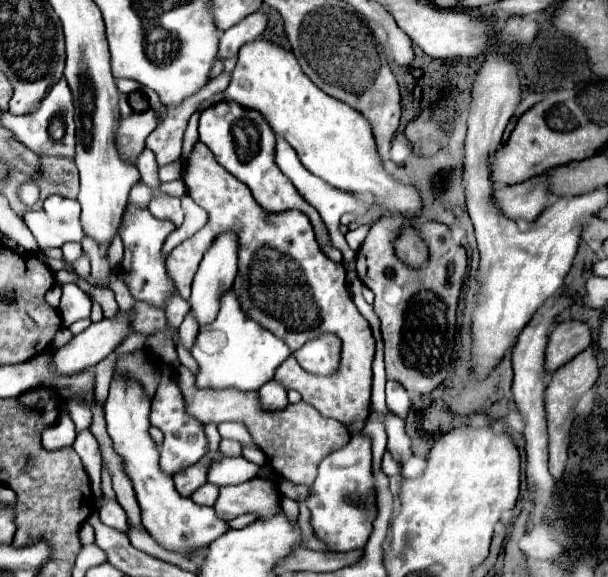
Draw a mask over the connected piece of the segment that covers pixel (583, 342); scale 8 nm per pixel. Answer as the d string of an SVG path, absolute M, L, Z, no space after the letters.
M579 320L561 322L549 336L549 344L545 350L545 370L553 374L557 368L567 364L581 350L591 346L591 326Z

